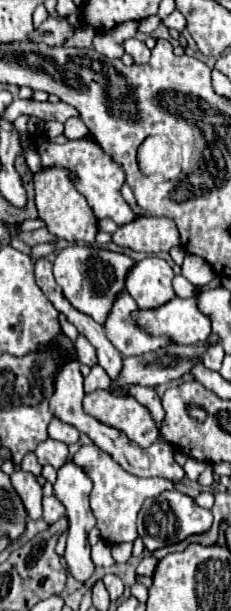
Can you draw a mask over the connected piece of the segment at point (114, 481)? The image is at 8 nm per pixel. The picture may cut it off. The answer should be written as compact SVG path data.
M80 446L80 450L72 456L72 462L88 472L90 480L94 482L94 488L90 492L90 508L96 516L96 528L100 530L102 540L108 544L122 544L122 542L134 542L138 538L136 532L136 516L148 496L158 496L164 490L174 490L174 484L164 478L140 478L132 476L120 464L112 460L106 452L92 446Z

